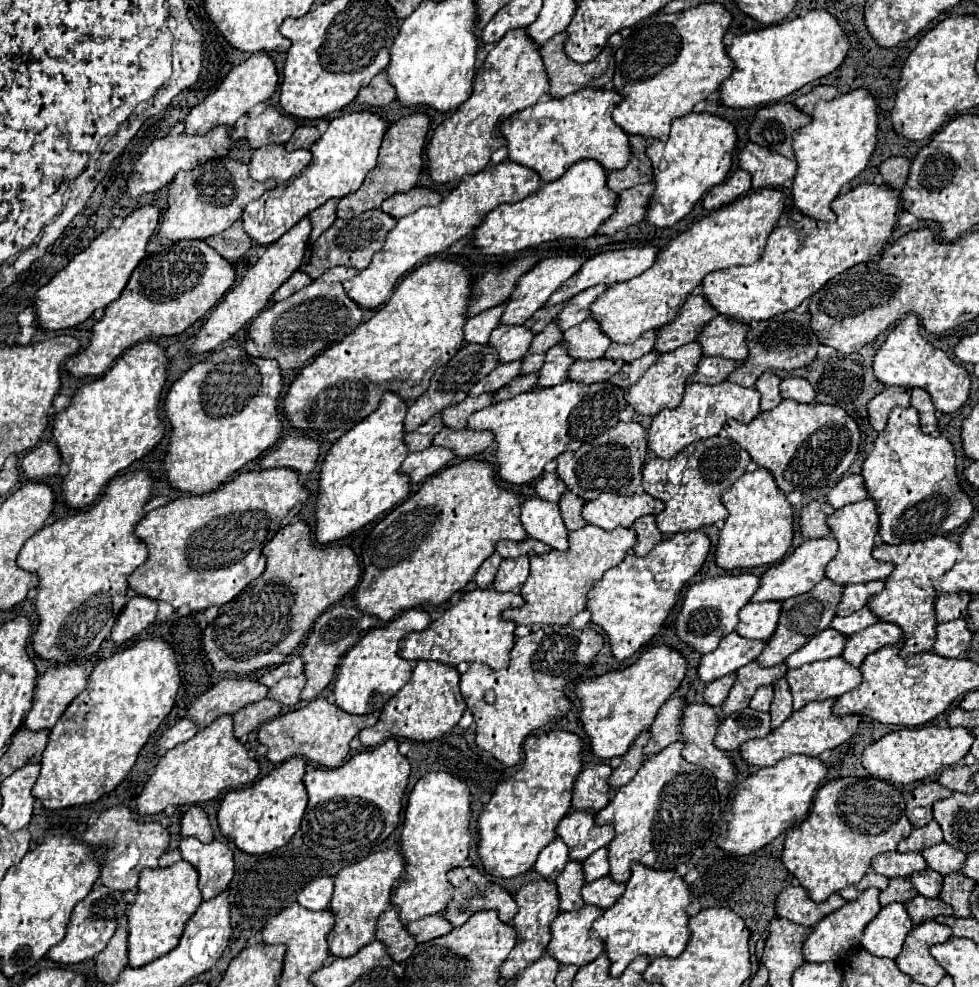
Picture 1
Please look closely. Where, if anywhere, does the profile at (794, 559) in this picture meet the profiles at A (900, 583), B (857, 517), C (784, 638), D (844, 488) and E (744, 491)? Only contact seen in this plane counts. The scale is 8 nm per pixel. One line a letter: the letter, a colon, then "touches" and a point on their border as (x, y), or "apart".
A: apart
B: touches (833, 556)
C: touches (804, 593)
D: apart
E: touches (781, 560)

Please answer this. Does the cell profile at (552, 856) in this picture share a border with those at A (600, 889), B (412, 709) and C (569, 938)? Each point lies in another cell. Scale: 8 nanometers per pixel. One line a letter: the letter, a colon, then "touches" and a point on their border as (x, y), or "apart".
A: apart
B: apart
C: apart

